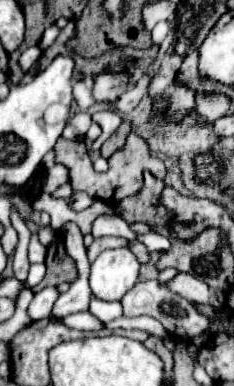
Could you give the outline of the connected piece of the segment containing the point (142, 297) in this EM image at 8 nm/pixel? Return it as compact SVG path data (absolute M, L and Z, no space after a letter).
M151 278L151 280L145 280L145 282L137 282L121 300L121 306L123 306L123 314L125 316L153 316L157 318L171 336L181 336L181 338L193 338L197 334L203 334L207 332L209 328L209 320L205 316L201 316L197 312L197 308L185 300L183 296L175 294L165 282L157 280L157 278Z

